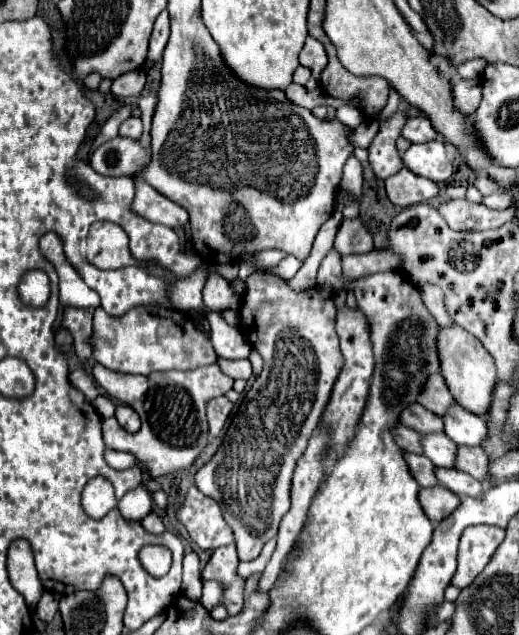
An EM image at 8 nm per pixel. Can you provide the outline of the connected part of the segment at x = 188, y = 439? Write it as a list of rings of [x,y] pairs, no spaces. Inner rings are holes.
[[[216,363],[198,367],[194,371],[166,371],[144,375],[124,375],[114,373],[102,365],[92,367],[96,383],[106,391],[110,399],[130,405],[142,419],[142,429],[138,433],[128,433],[118,425],[116,419],[102,421],[104,443],[110,449],[130,451],[136,457],[150,479],[160,477],[160,473],[170,473],[176,469],[190,467],[192,461],[208,443],[208,423],[206,423],[206,401],[224,395],[232,389],[232,379],[220,371]],[[164,405],[164,411],[162,411]],[[204,427],[204,439],[202,439]]]

